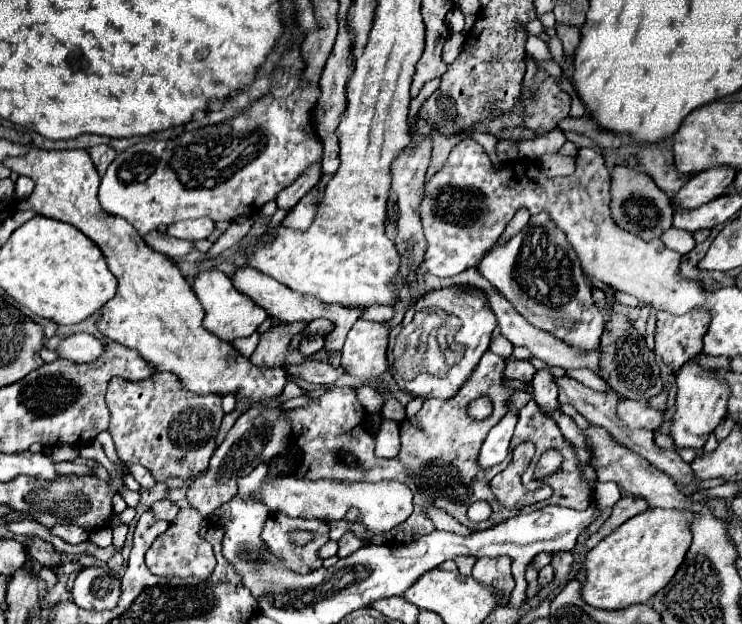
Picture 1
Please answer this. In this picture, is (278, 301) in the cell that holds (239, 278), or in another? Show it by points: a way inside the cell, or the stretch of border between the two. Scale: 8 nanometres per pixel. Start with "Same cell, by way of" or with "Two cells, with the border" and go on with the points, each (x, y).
Same cell, by way of (268, 296)

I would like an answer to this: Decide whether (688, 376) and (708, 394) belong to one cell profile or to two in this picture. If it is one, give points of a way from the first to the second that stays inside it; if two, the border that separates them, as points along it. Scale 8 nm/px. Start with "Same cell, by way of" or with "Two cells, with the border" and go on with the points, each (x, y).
Same cell, by way of (697, 388)

